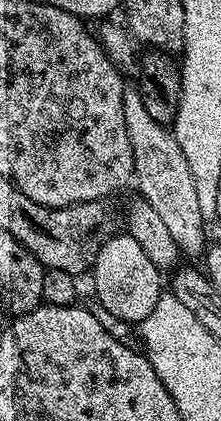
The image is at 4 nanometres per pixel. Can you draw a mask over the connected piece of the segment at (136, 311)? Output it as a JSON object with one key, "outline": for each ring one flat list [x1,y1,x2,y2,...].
{"outline":[[120,232,99,245,90,276,93,277,94,292,101,306,112,317,124,322,142,323,152,314,156,302,164,294,162,270,141,249,140,242,127,232]]}

